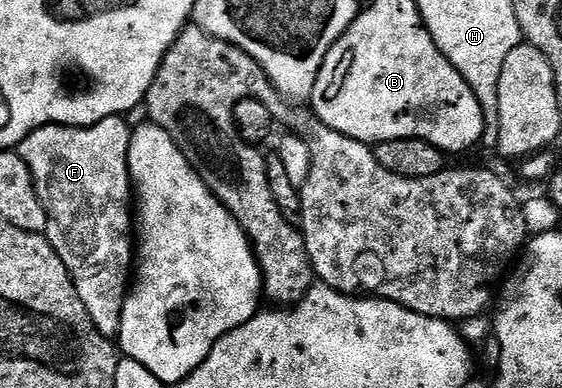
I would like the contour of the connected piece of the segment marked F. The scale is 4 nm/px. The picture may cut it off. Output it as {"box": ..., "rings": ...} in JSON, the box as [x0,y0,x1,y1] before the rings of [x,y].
{"box":[16,115,132,340],"rings":[[[113,115],[87,127],[59,127],[50,123],[28,133],[16,148],[16,154],[32,173],[36,193],[44,205],[46,240],[56,249],[60,261],[64,261],[94,327],[108,340],[113,340],[120,329],[124,301],[132,283],[132,184],[128,165],[132,127],[126,121],[121,115]]]}

